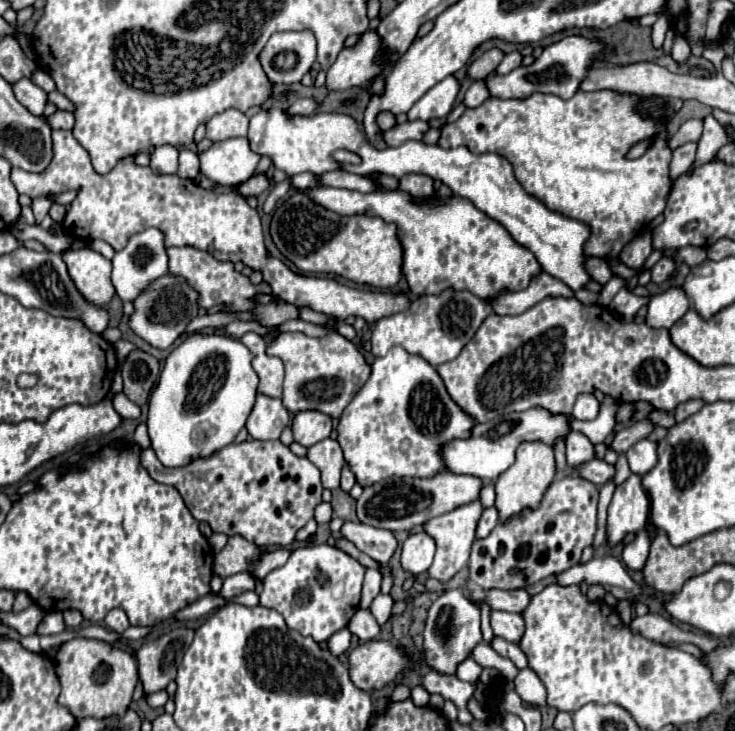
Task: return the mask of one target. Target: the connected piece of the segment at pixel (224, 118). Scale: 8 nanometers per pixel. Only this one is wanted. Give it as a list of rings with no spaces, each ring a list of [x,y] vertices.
[[[238,109],[218,113],[206,123],[206,139],[210,141],[246,137],[246,131],[248,131],[248,117]]]

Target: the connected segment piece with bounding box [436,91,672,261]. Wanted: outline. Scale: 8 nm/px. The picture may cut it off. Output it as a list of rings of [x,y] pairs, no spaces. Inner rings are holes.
[[[578,91],[570,99],[560,99],[556,95],[534,93],[526,99],[496,99],[488,97],[480,107],[466,109],[464,115],[440,131],[436,145],[440,147],[458,147],[464,145],[474,153],[498,153],[514,169],[514,177],[522,189],[538,197],[550,211],[558,211],[570,219],[586,223],[590,227],[590,239],[586,241],[584,255],[614,259],[620,255],[626,243],[630,243],[638,233],[642,233],[654,217],[658,217],[666,199],[672,191],[672,181],[668,177],[668,165],[672,161],[672,151],[668,149],[666,131],[652,117],[642,117],[636,111],[638,97],[624,95],[618,91]],[[654,137],[652,147],[640,159],[626,159],[626,151],[646,139]]]

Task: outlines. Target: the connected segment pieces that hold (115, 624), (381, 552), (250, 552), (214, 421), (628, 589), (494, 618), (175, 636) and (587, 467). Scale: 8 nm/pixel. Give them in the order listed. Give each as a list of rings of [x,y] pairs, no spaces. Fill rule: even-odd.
[[[112,609],[112,611],[106,615],[104,621],[106,621],[108,629],[112,629],[112,631],[116,631],[116,633],[122,633],[122,631],[126,631],[126,629],[130,627],[128,617],[126,617],[126,613],[124,613],[122,609]]]
[[[344,521],[344,525],[340,527],[340,535],[352,541],[360,551],[370,555],[378,563],[386,563],[396,551],[396,539],[386,529],[376,529],[364,523]]]
[[[232,535],[228,537],[226,547],[214,557],[214,573],[220,577],[234,575],[238,571],[250,569],[258,557],[260,549],[254,543],[242,539],[242,535]]]
[[[192,333],[176,347],[160,373],[148,403],[148,435],[152,449],[164,467],[182,467],[192,459],[208,457],[230,445],[244,427],[254,401],[258,375],[250,361],[252,353],[228,335]]]
[[[598,555],[592,557],[588,563],[576,563],[574,567],[562,571],[556,575],[558,585],[602,585],[604,591],[612,593],[618,601],[620,599],[638,599],[642,593],[642,587],[632,581],[632,577],[626,573],[624,565],[614,559],[612,555]]]
[[[492,611],[490,621],[492,621],[492,629],[496,637],[502,637],[512,643],[520,643],[522,631],[524,631],[524,623],[520,615],[506,613],[506,611]]]
[[[182,627],[162,635],[156,641],[144,643],[136,651],[138,675],[146,695],[162,691],[170,681],[174,681],[178,665],[182,663],[182,655],[190,647],[192,637],[194,631]]]
[[[592,459],[592,461],[584,463],[584,465],[580,465],[576,471],[578,471],[580,477],[592,481],[594,485],[604,485],[604,483],[614,479],[616,467],[608,465],[604,459]]]

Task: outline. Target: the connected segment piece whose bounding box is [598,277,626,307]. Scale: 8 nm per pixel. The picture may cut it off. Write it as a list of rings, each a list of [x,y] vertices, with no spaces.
[[[614,277],[614,279],[610,279],[604,287],[602,287],[602,291],[600,291],[600,299],[598,299],[598,303],[602,305],[602,307],[608,307],[610,305],[610,301],[614,299],[614,295],[622,289],[626,285],[626,281],[624,279],[618,279],[618,277]]]

